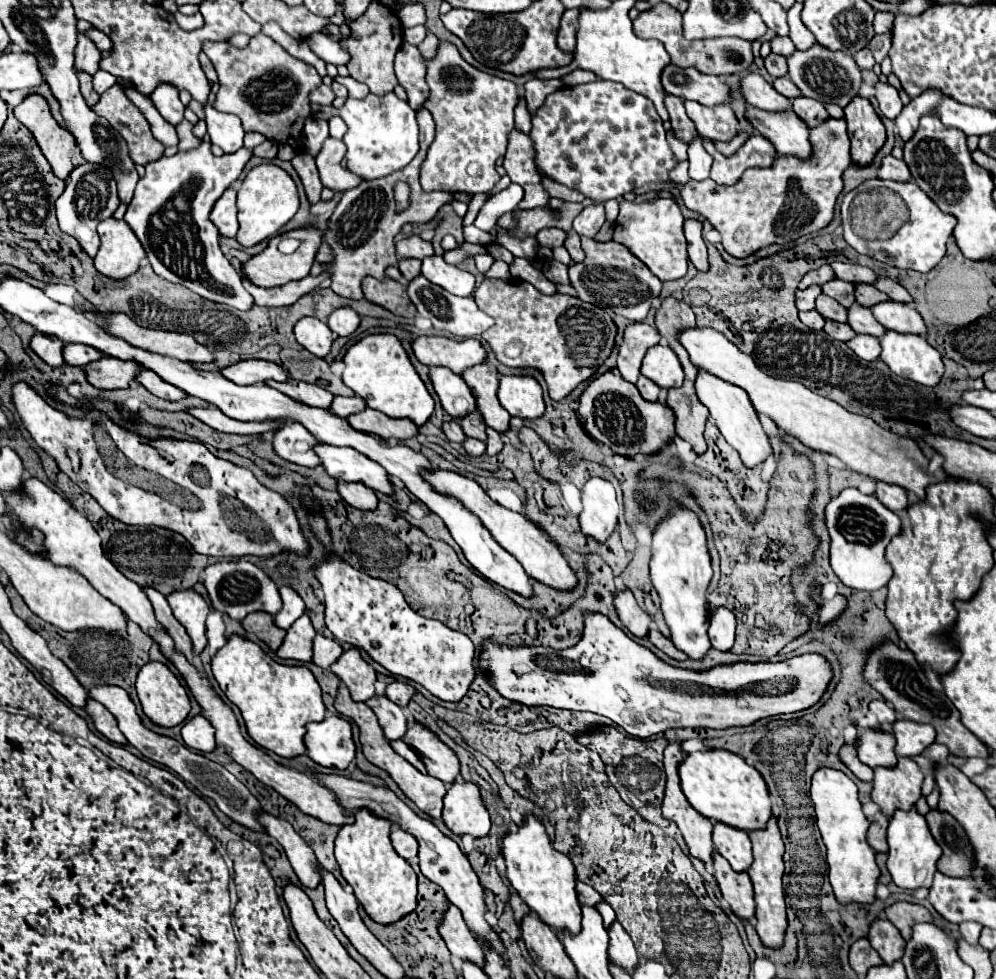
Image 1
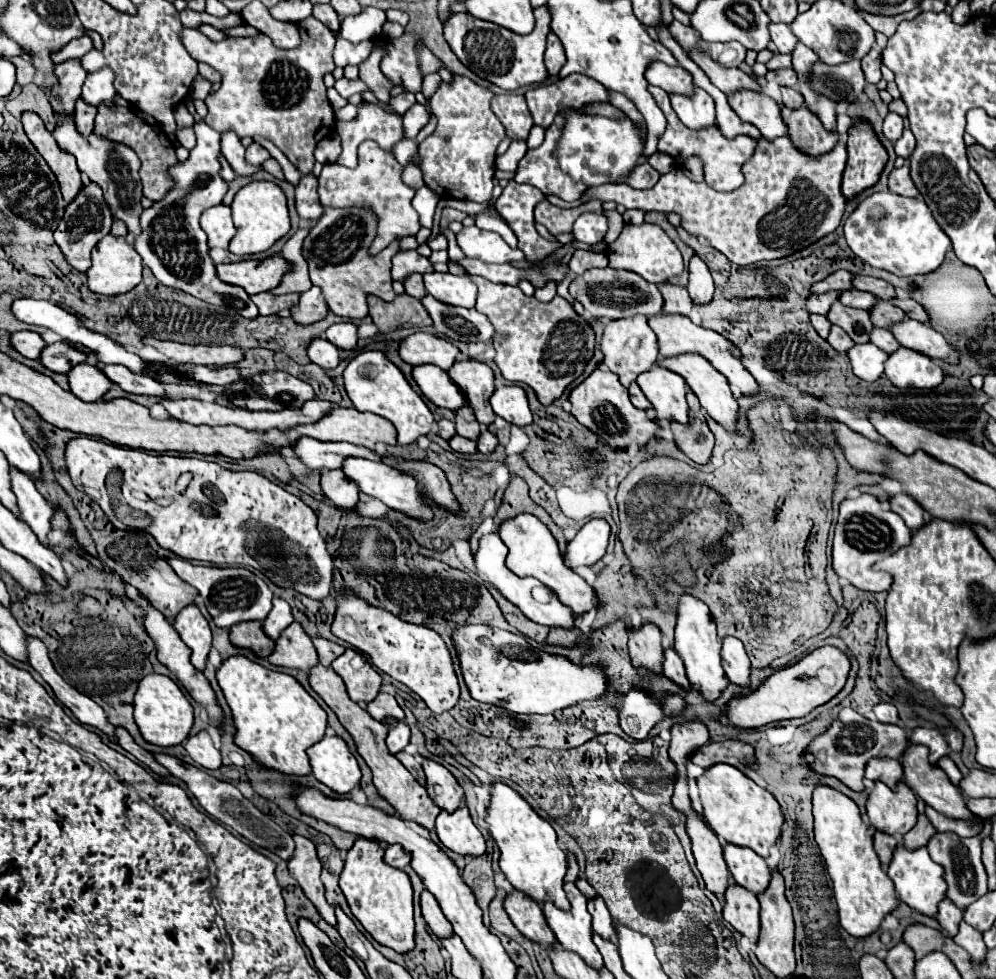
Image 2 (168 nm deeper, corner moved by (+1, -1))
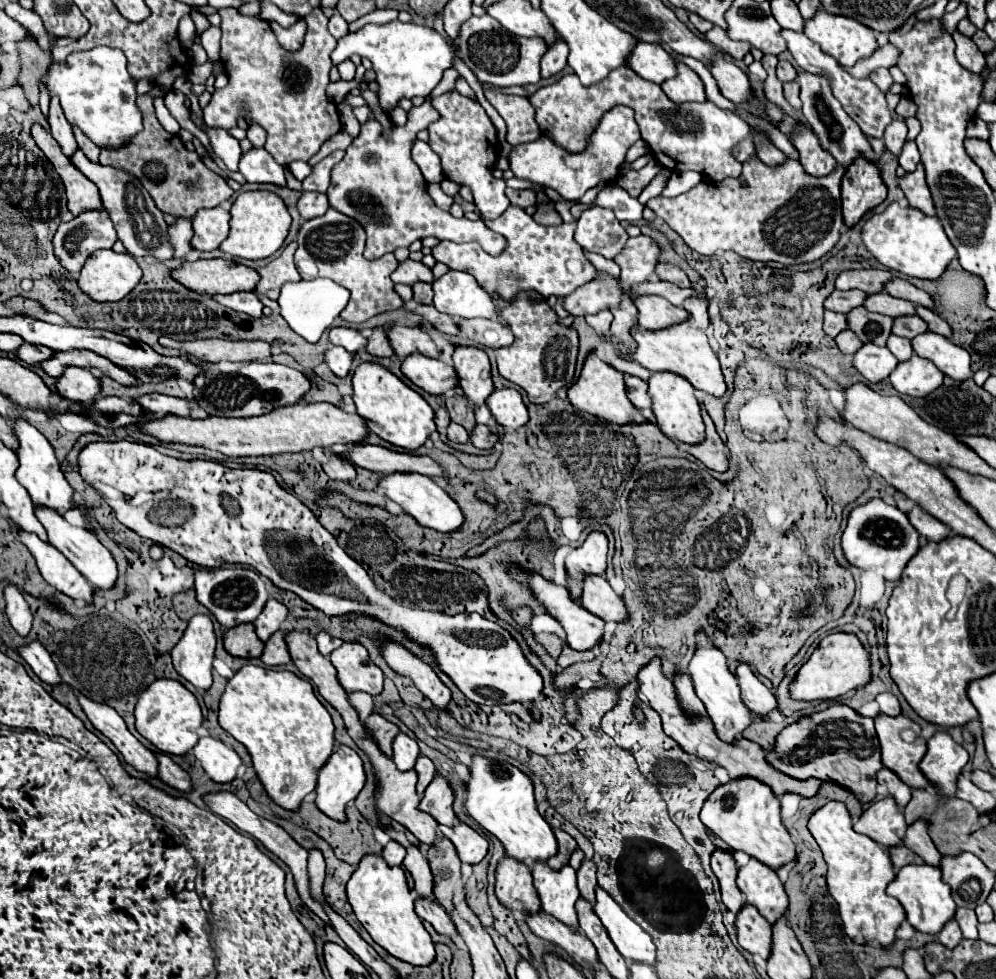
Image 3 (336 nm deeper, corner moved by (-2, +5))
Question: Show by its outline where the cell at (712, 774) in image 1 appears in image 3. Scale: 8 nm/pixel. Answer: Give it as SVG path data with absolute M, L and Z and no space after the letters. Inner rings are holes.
M750 776L720 784L706 800L700 818L704 826L714 830L732 850L742 850L748 856L756 856L756 860L770 868L778 868L796 858L794 842L780 818L780 800L768 786L752 780Z

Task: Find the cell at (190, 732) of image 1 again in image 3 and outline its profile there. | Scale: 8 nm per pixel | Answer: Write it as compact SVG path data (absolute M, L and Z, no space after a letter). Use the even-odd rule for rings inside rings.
M202 736L192 752L214 782L230 782L236 778L240 756L222 740Z

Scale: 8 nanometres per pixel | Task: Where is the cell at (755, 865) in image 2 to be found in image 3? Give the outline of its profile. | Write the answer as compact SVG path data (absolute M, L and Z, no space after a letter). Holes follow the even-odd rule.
M750 858L748 864L738 870L736 884L746 896L746 902L756 906L770 924L786 914L788 898L782 882L776 872L770 870L766 864L760 864L760 860L756 862L756 858Z

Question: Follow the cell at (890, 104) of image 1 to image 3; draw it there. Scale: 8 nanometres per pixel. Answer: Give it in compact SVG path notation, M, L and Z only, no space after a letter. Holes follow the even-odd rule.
M894 118L892 124L888 124L888 128L884 130L884 142L888 146L888 150L898 156L900 150L902 150L902 144L906 142L906 122L902 118Z

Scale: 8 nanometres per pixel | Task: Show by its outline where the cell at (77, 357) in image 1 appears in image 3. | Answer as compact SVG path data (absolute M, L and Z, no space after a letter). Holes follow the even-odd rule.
M24 342L20 348L18 348L18 358L22 362L26 362L28 366L38 366L40 362L44 360L50 360L52 356L52 350L50 348L44 348L44 346L36 346L36 344L28 344Z

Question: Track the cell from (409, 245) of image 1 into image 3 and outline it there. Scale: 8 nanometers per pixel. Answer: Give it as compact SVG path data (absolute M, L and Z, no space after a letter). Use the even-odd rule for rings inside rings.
M404 260L398 264L398 268L392 272L392 282L402 282L402 284L414 284L414 282L432 282L434 274L432 268L428 268L422 262L416 260Z

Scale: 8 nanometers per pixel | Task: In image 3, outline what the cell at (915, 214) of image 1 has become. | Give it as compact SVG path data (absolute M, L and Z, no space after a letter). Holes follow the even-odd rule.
M890 202L890 206L882 214L874 214L866 220L862 228L862 242L866 250L872 252L874 258L886 268L928 280L936 280L956 256L956 248L948 240L936 216L924 216L924 212L920 212L918 208L904 208L900 206L900 202Z

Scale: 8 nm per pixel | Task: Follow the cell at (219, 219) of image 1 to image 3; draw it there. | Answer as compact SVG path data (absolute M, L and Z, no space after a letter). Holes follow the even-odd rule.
M222 206L202 208L194 216L194 238L192 246L196 250L214 250L230 232L230 212Z

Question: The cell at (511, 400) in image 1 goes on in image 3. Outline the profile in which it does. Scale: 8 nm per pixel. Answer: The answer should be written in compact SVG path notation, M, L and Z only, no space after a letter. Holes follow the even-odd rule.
M514 388L494 390L486 400L492 416L506 430L516 430L528 422L528 408L522 402L522 396Z

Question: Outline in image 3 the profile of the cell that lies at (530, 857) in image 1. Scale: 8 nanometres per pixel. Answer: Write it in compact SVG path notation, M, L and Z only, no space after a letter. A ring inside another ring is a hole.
M472 756L472 780L468 782L468 798L466 798L466 812L490 834L494 834L502 846L506 848L506 854L514 860L520 860L528 866L532 866L534 862L546 862L548 858L556 856L558 850L558 840L550 828L550 824L540 816L540 812L536 810L536 802L534 802L534 788L532 782L526 774L522 774L516 766L512 764L502 764L502 762L494 762L482 756Z

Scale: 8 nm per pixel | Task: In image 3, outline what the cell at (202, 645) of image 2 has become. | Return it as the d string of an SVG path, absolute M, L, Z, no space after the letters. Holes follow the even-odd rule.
M196 614L188 622L184 636L172 648L172 662L176 672L192 682L198 690L206 690L212 684L212 658L216 648L216 636L210 616Z

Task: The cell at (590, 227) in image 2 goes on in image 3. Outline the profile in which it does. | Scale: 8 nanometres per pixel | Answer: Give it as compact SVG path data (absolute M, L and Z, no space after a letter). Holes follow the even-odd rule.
M592 206L586 208L578 218L574 238L582 248L590 252L598 252L606 258L614 258L624 248L628 234L622 228L622 224L616 220L612 210Z

